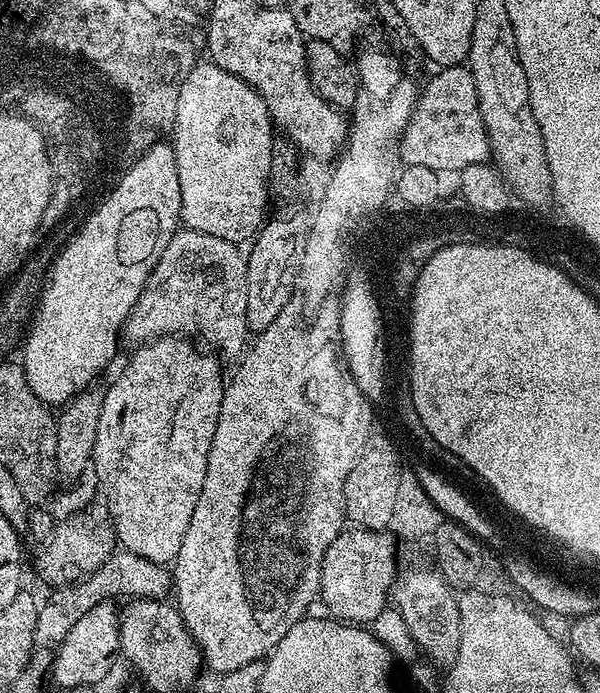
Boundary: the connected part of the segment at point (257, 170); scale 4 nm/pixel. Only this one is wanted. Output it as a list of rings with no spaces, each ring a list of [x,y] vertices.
[[[210,60],[198,62],[186,76],[178,94],[172,145],[178,166],[181,223],[189,230],[211,234],[241,245],[253,239],[266,220],[268,178],[274,125],[264,100],[244,80]]]

